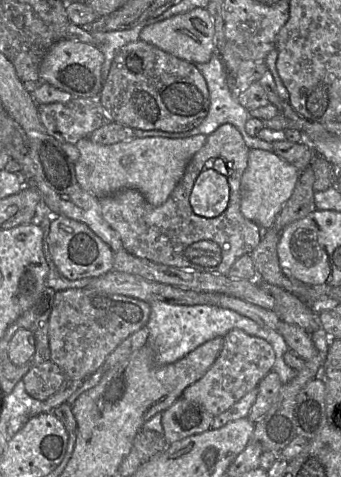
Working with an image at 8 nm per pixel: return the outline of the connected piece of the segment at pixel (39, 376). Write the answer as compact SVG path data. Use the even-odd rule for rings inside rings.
M48 360L32 367L21 381L32 398L44 401L56 393L66 379L62 369Z

